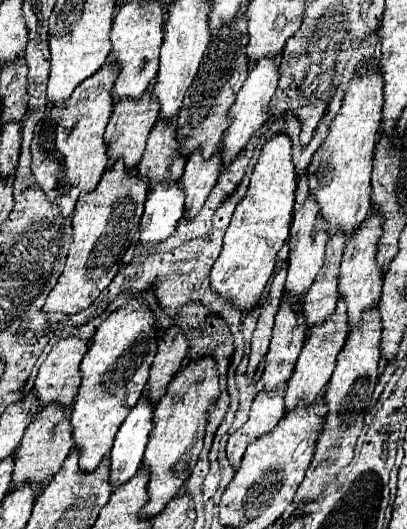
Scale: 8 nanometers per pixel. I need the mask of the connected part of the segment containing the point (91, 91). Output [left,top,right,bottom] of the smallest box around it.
[31,62,119,216]

